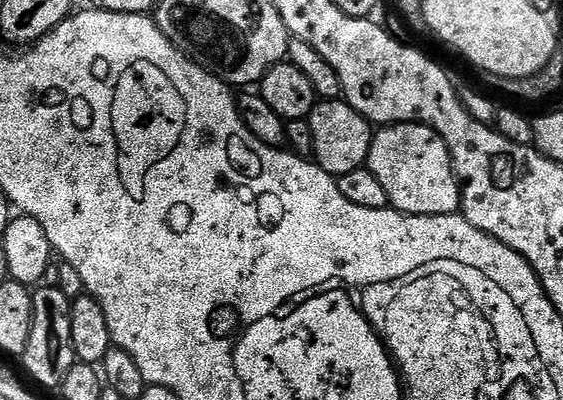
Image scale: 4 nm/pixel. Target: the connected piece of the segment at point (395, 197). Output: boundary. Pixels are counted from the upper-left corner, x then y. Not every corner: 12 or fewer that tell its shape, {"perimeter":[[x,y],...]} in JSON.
{"perimeter":[[396,123],[372,136],[366,168],[390,208],[458,214],[442,137]]}

